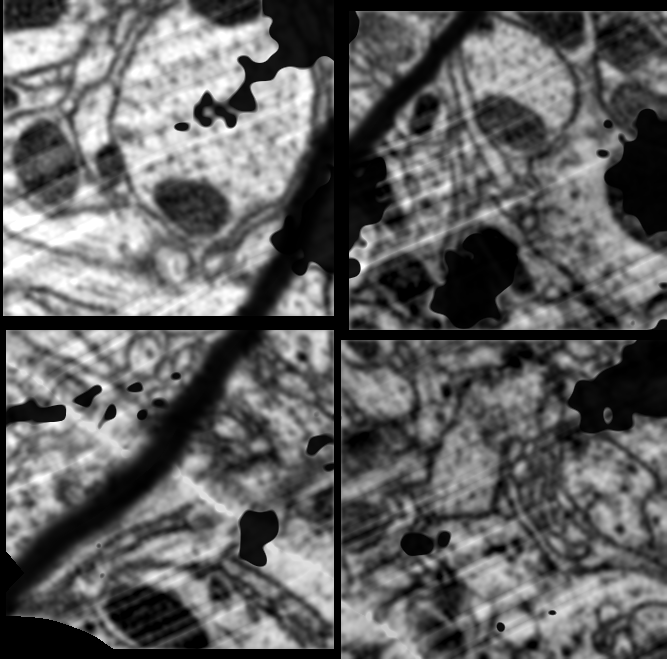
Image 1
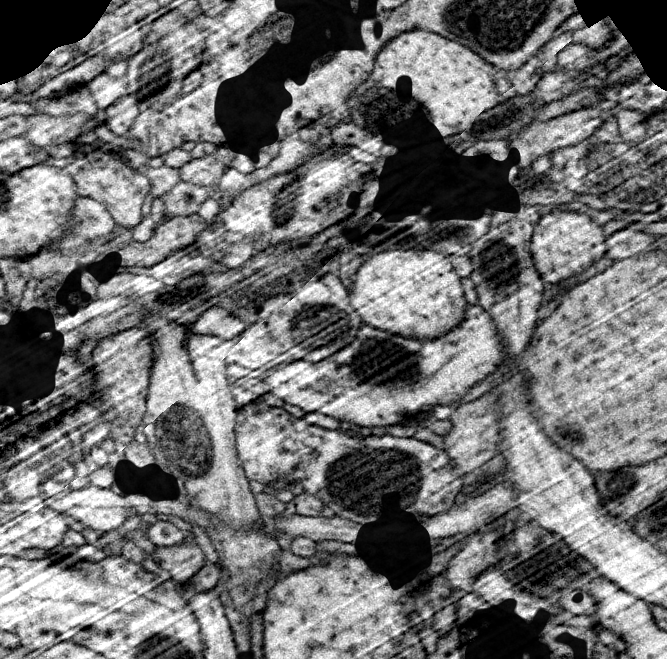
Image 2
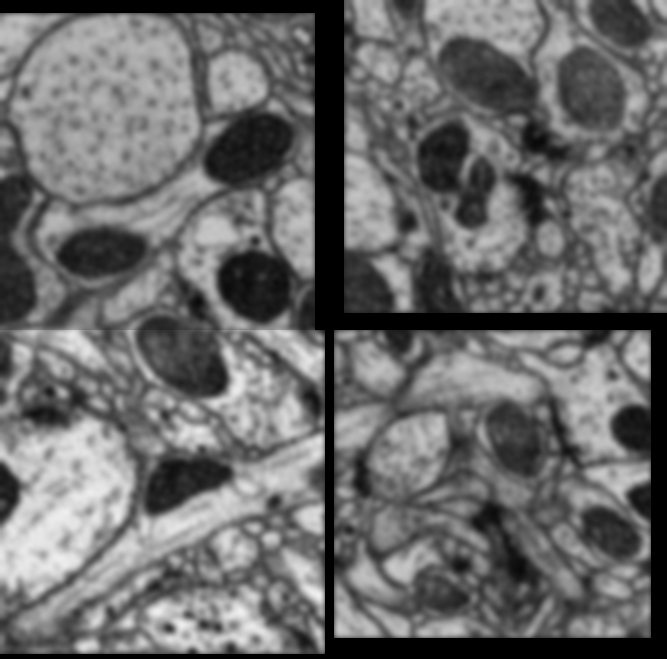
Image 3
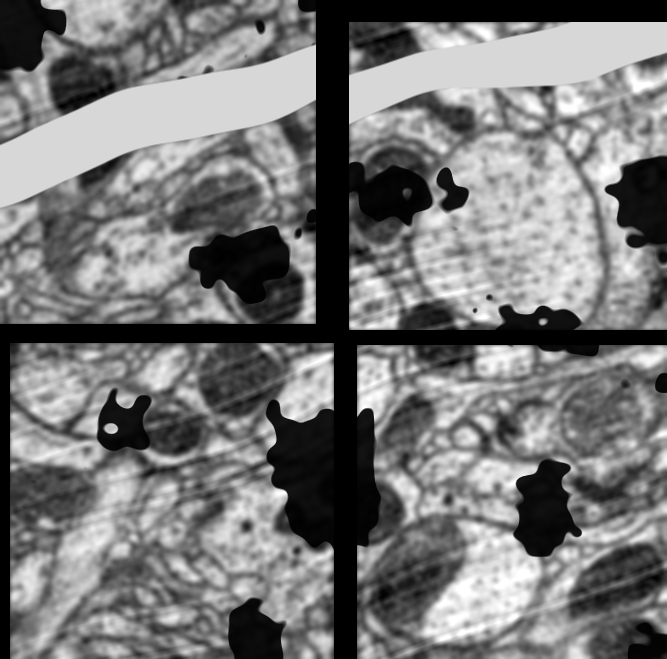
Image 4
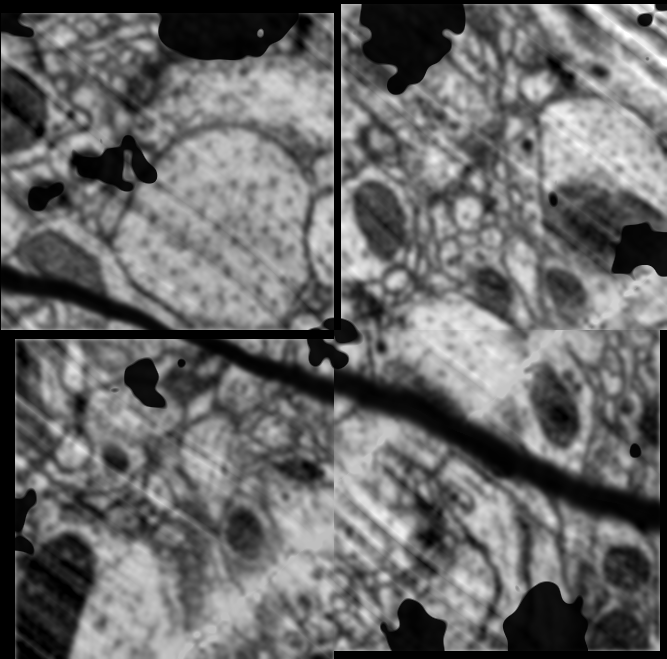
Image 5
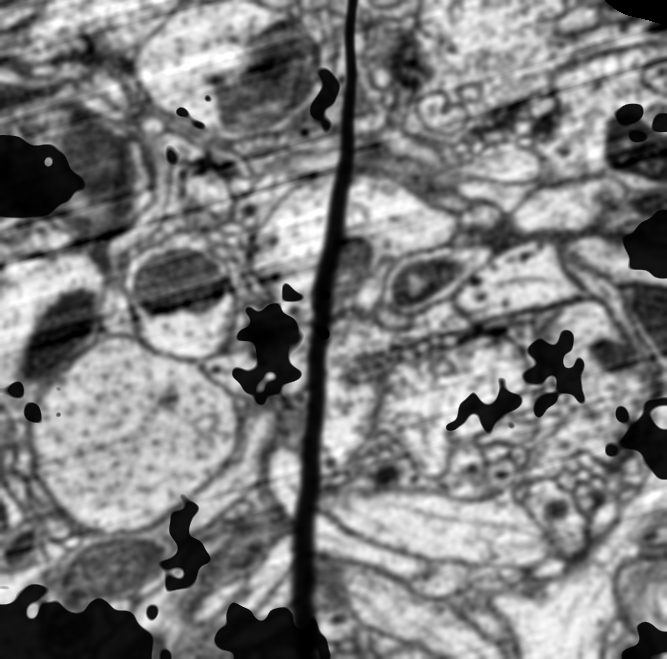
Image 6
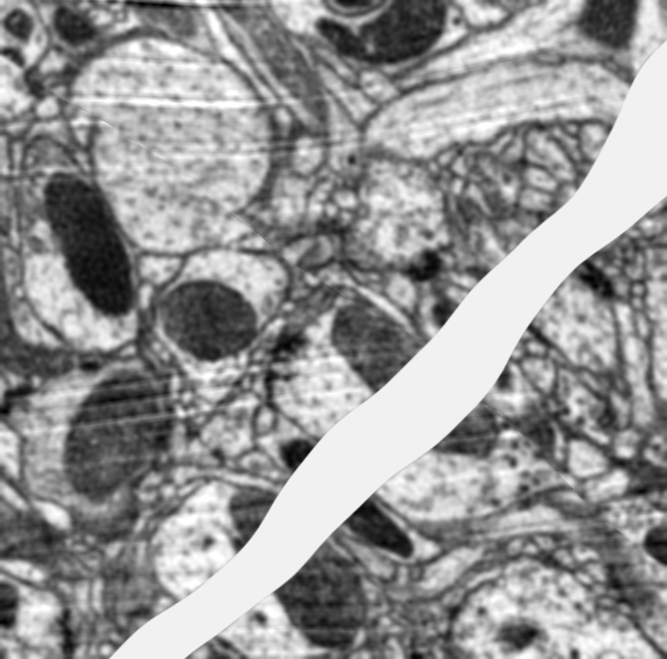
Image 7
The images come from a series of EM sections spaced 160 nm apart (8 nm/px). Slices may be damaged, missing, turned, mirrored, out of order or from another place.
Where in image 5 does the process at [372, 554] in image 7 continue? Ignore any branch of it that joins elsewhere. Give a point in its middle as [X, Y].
[588, 344]

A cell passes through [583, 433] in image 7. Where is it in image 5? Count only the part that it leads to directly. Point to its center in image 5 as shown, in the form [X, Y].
[492, 517]

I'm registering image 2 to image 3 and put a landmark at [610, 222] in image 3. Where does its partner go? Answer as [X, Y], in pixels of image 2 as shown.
[189, 106]

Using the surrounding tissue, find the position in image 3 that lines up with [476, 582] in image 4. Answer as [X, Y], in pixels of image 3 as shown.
[483, 26]

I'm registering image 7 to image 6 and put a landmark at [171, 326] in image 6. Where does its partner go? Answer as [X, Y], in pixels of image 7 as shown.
[204, 277]

